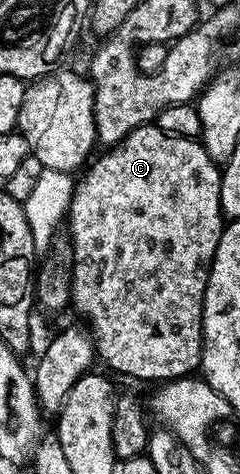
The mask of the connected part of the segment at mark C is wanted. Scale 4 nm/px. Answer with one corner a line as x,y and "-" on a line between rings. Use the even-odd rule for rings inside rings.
147,125
132,129
132,133
128,133
128,137
124,137
119,143
113,144
107,151
110,151
107,155
100,156
94,164
91,162
89,166
85,168
85,171
87,170
86,176
84,176
83,179
79,178
77,182
75,182
74,195
70,198
70,210
68,212
70,231
68,230
68,238
70,240
70,247
74,250
74,261
70,268
70,301
73,310
78,310
79,313
87,319
85,322
88,324
89,330
94,336
97,358
101,360
101,362
103,359
112,370
119,371
120,374
127,375
130,379
158,379
154,381
185,379
193,376
202,365
202,302
204,301
204,293
206,292
206,282
210,276
210,266
214,260
214,254
216,253
218,242
224,230
224,216
222,214
222,206
220,205
220,181
222,180
222,173
219,164
214,162
213,157
206,152
206,148
202,146
198,139
185,139
179,135
169,135
168,133
164,133
156,125

